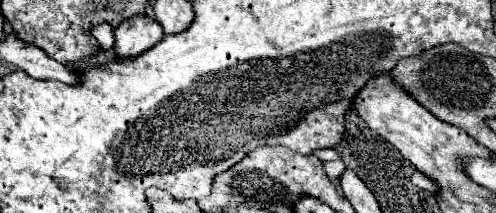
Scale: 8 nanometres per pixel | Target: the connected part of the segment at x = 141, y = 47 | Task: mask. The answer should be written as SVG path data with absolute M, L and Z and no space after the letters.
M134 17L122 23L116 31L116 45L114 53L120 59L132 59L148 49L152 49L158 41L162 41L164 31L160 29L160 23L156 23L152 17Z

